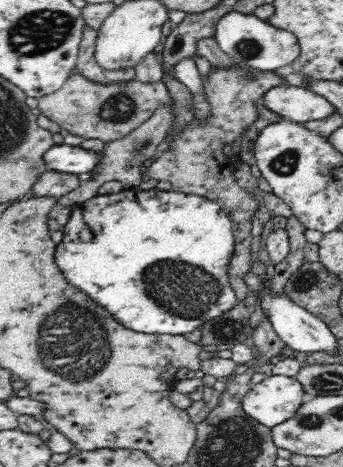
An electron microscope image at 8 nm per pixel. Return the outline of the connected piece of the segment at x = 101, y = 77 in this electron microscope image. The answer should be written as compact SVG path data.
M85 26L82 34L78 57L76 59L76 69L90 82L98 84L117 84L120 82L132 82L136 77L132 68L118 71L103 70L98 66L96 58L94 58L94 45L97 39L97 30Z

